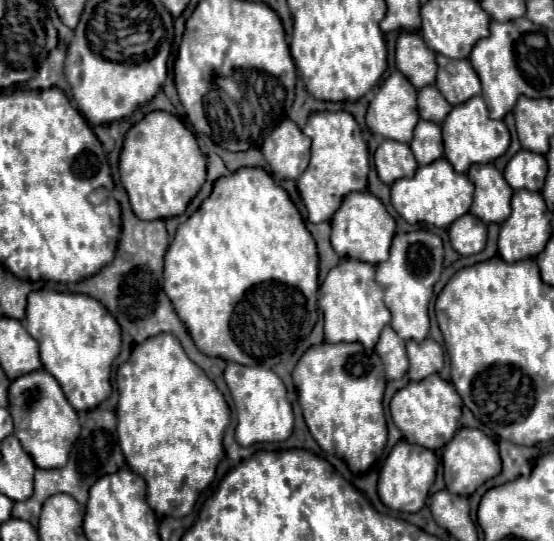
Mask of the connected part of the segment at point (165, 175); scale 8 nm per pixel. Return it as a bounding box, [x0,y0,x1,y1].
[120,111,206,219]

